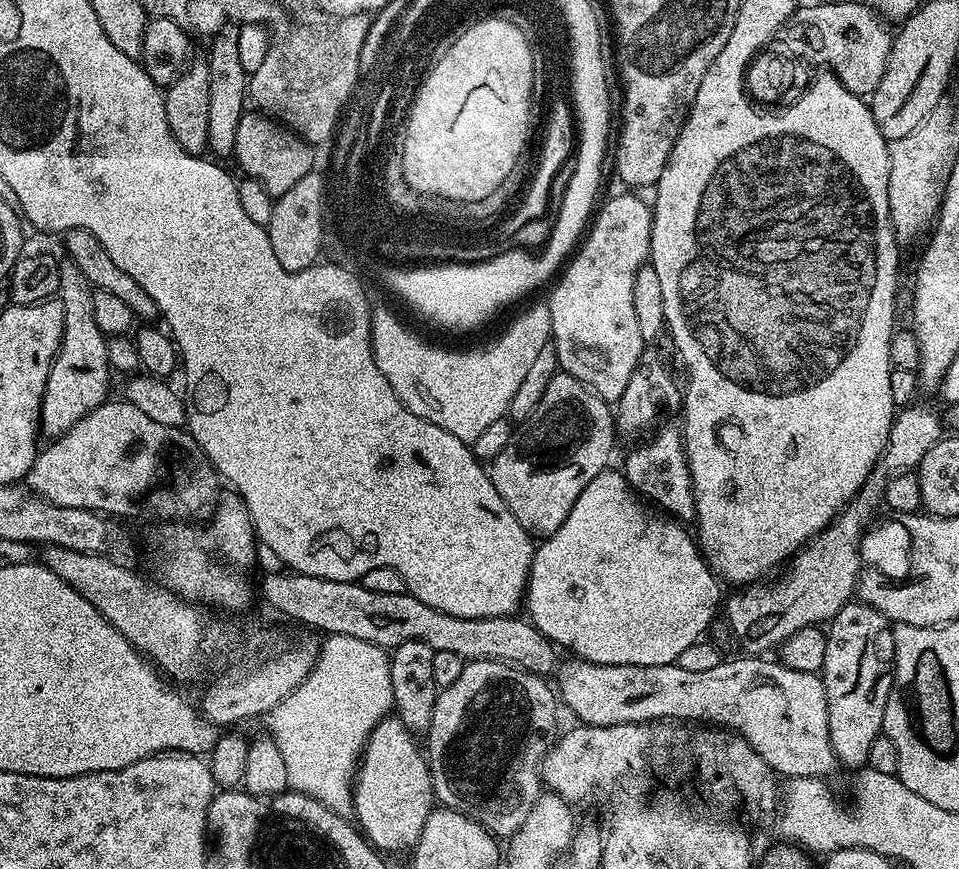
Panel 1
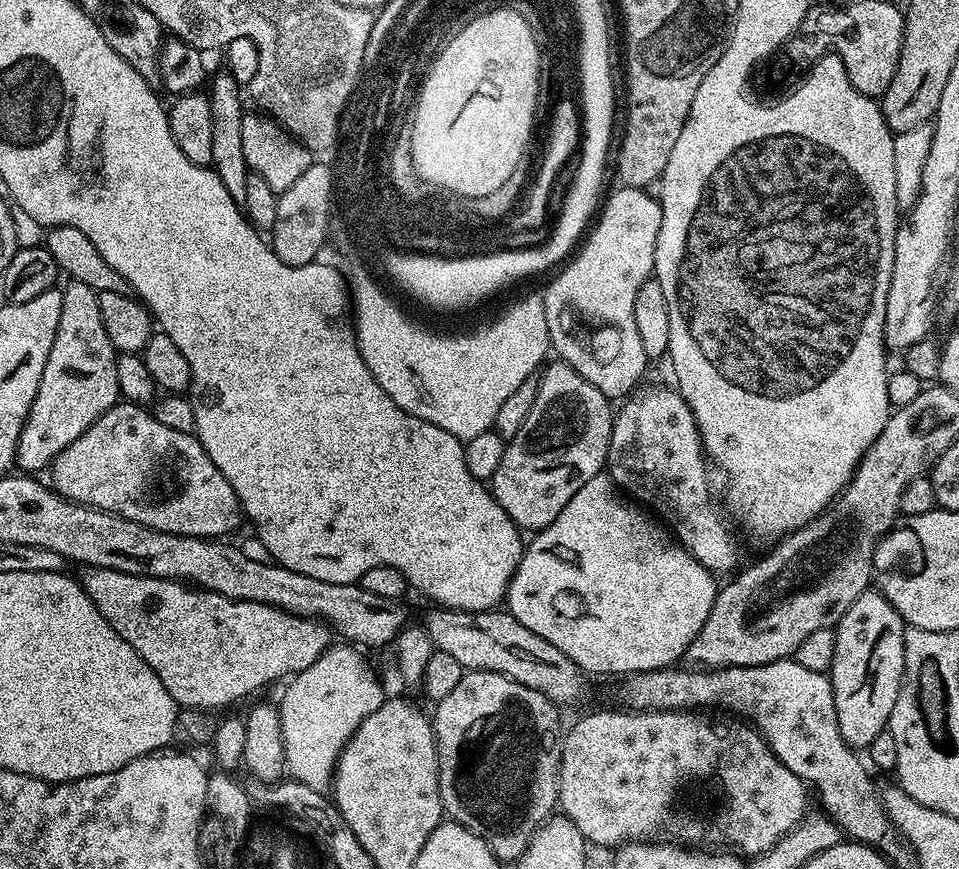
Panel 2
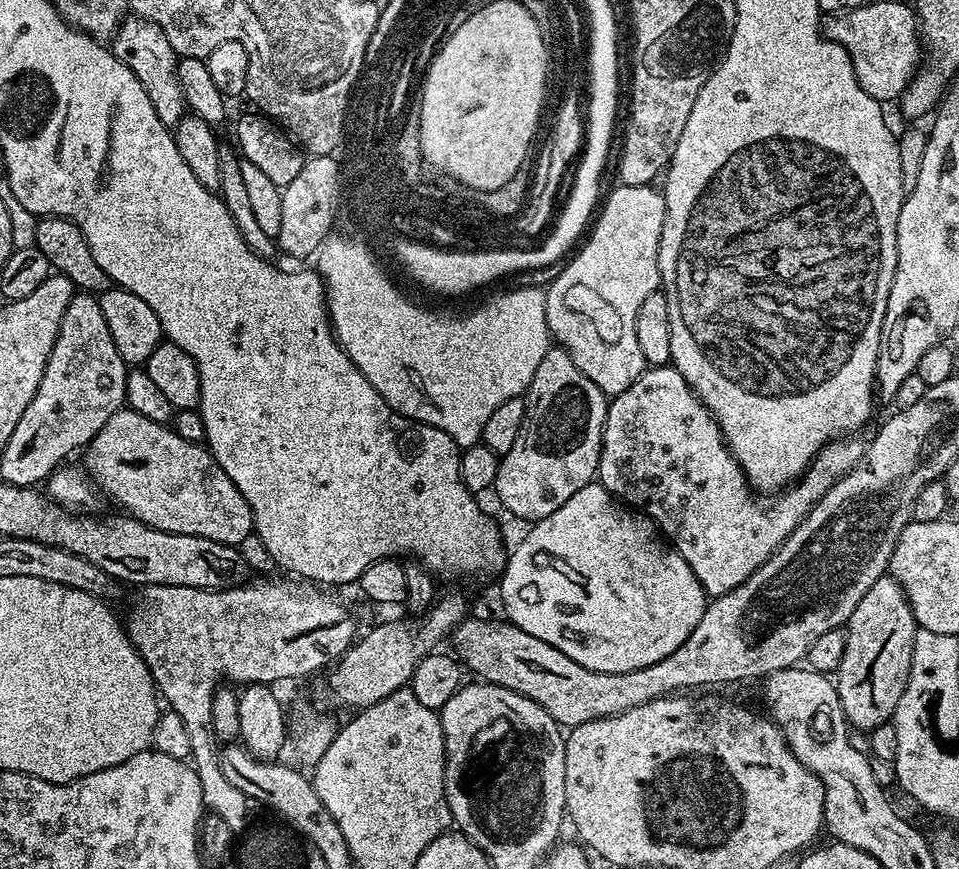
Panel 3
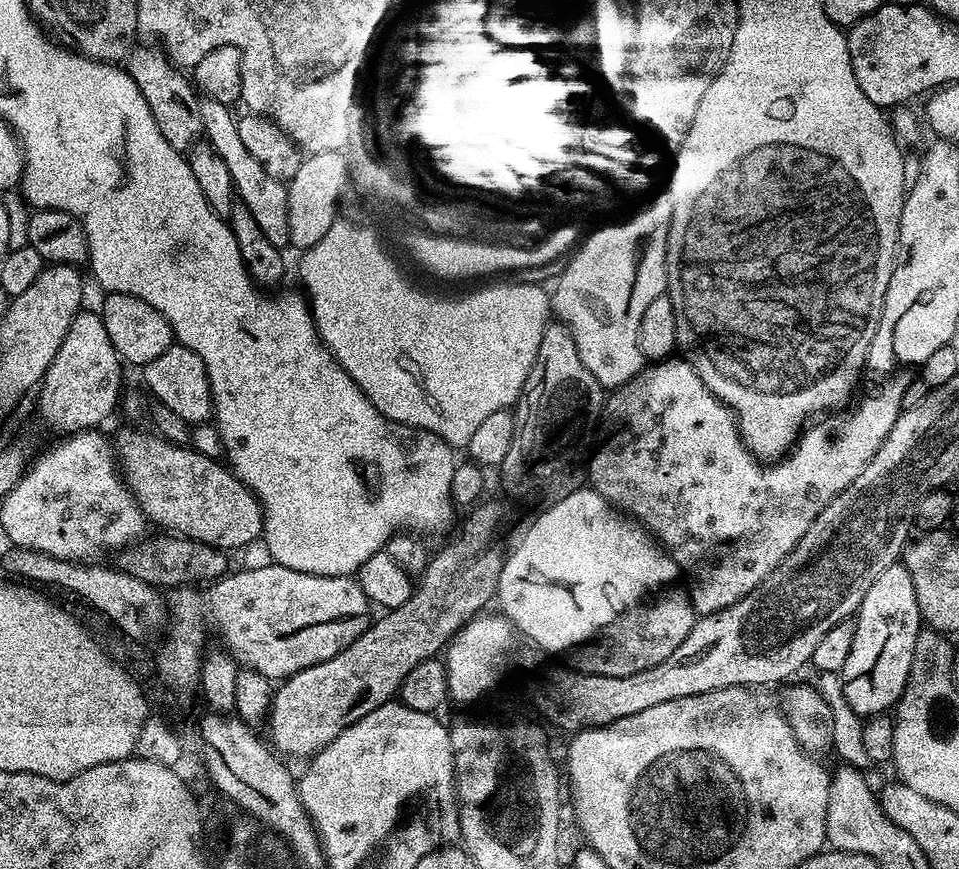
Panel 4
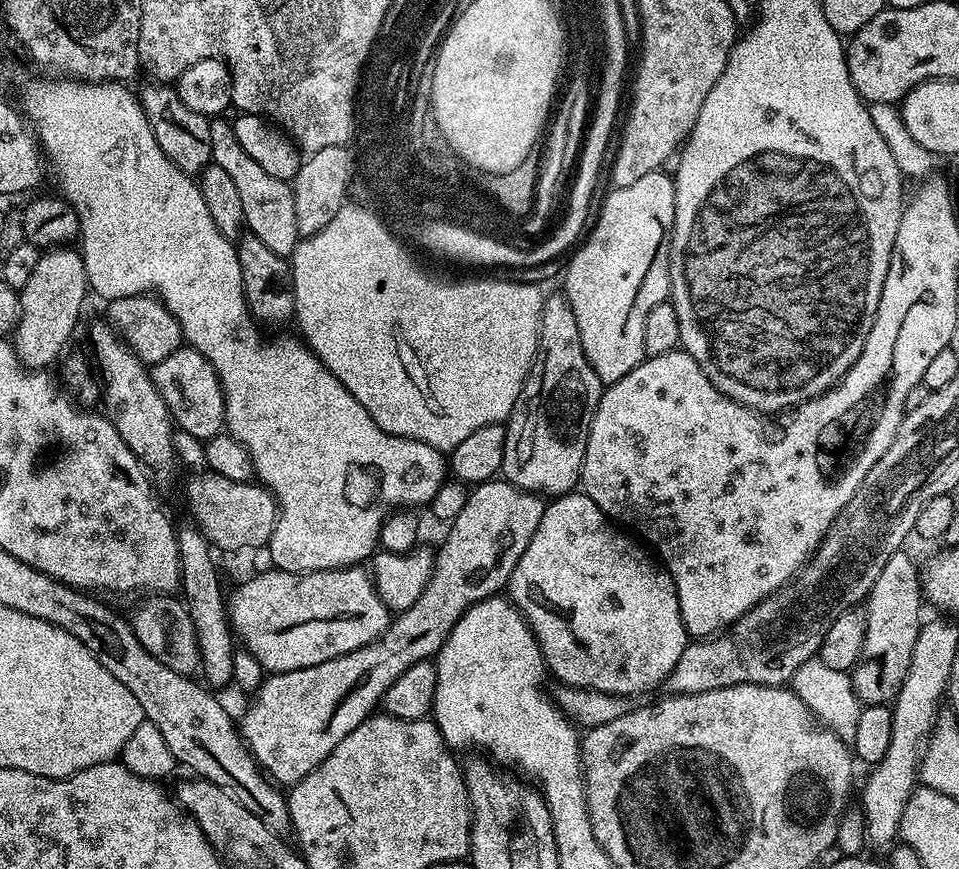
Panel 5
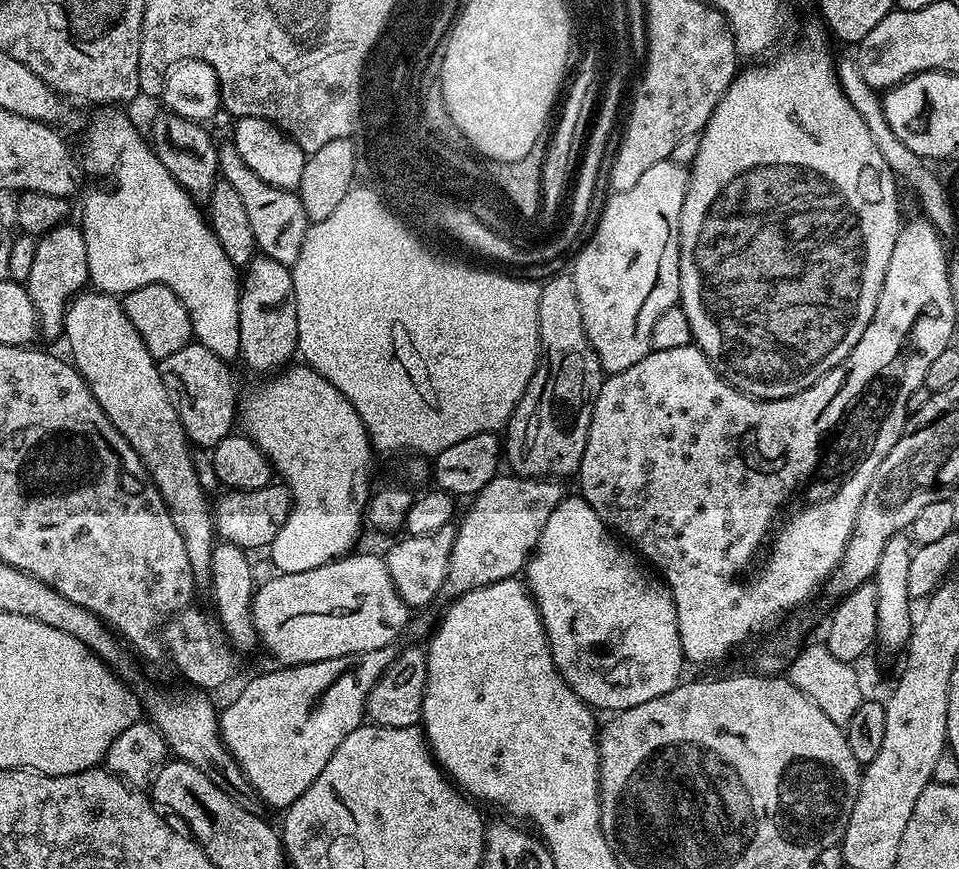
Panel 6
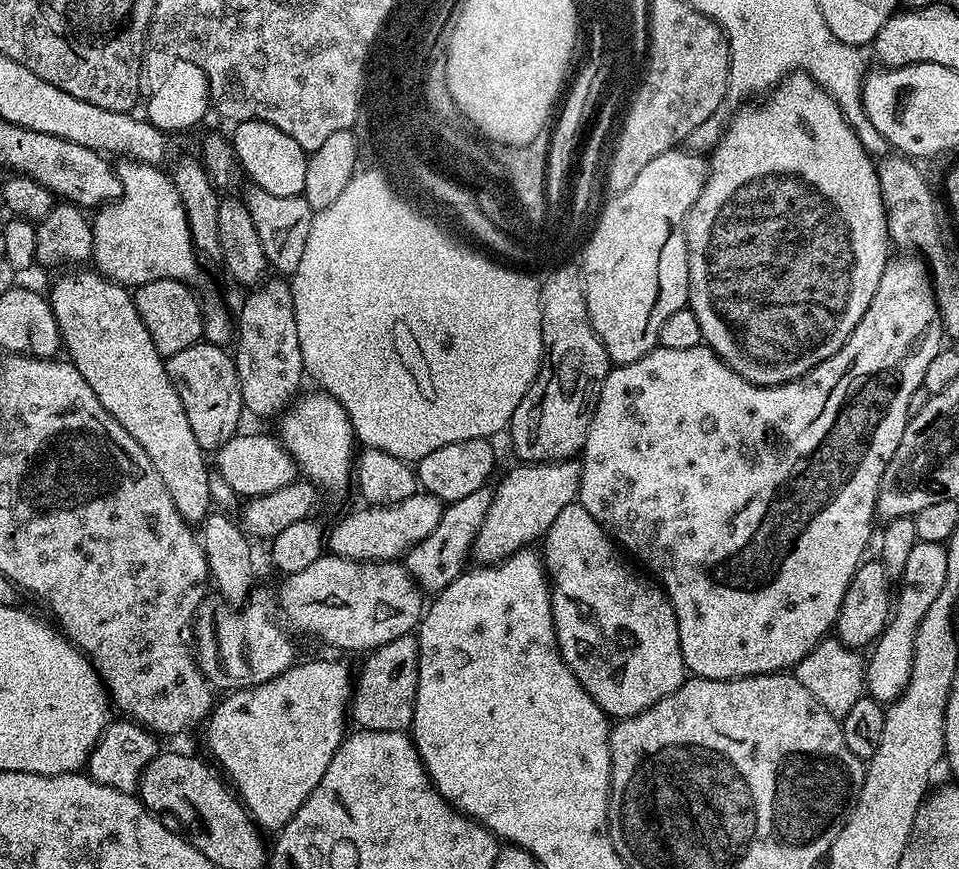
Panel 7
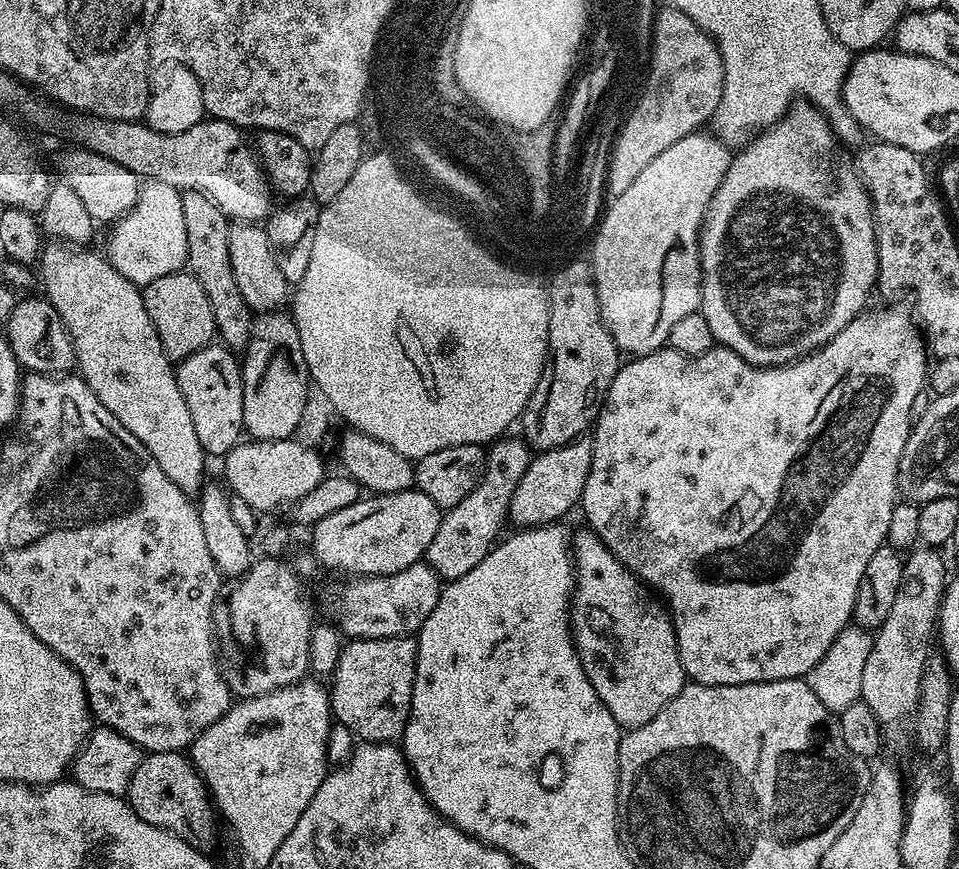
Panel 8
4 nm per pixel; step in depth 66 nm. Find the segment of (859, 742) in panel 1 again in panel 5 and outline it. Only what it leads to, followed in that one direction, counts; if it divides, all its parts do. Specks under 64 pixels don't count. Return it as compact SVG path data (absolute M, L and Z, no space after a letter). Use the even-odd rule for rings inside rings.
M901 550L892 555L868 592L866 640L862 642L860 660L850 673L861 705L895 701L906 678L906 670L910 670L910 654L914 654L914 642L922 623L922 576L918 564L916 568L915 562L906 553Z

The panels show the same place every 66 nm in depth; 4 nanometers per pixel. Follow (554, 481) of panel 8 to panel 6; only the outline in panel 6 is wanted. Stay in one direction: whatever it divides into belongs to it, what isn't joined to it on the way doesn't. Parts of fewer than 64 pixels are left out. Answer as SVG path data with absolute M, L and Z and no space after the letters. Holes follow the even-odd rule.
M497 474L482 490L471 497L468 513L459 517L455 525L456 537L454 538L454 550L450 550L450 566L444 582L443 595L455 598L463 592L474 590L478 586L493 584L499 580L513 579L517 574L525 571L528 557L532 555L542 530L546 527L546 521L550 514L554 514L554 506L563 500L565 489L559 488L557 481L552 478L533 478L531 476L517 476L515 474Z

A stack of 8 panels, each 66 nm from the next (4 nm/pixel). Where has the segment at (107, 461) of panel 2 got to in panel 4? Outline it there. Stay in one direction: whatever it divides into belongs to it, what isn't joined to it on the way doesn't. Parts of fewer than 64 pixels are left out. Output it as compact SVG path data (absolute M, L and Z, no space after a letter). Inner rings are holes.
M136 428L122 429L114 436L114 451L132 497L155 527L157 524L165 533L179 534L221 550L242 550L250 542L261 539L264 511L260 509L260 499L236 477L231 467L225 466L220 460L206 458L206 454L191 446L172 444L163 436L149 432L139 432Z

